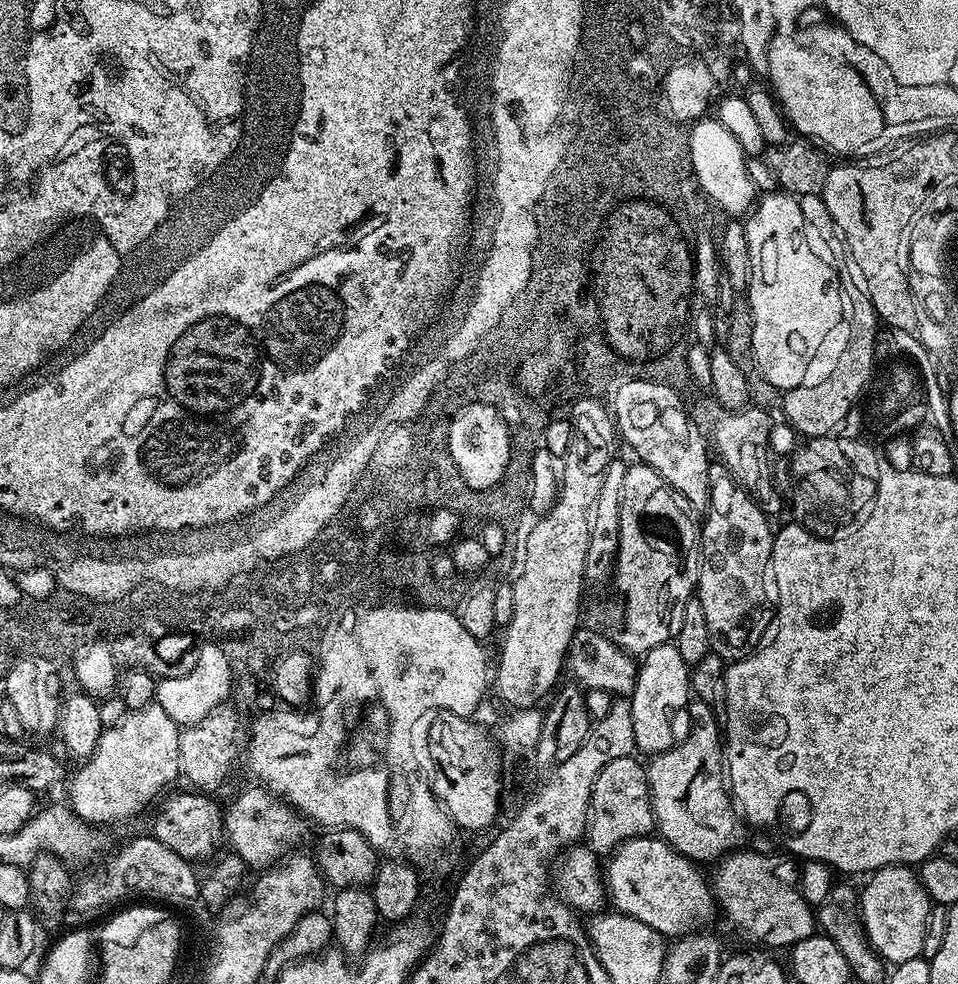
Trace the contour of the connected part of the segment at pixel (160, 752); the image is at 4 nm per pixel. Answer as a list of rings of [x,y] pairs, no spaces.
[[[158,703],[127,711],[112,727],[105,727],[92,755],[67,781],[73,812],[93,826],[116,824],[136,816],[172,779],[181,775],[179,736],[181,729]]]

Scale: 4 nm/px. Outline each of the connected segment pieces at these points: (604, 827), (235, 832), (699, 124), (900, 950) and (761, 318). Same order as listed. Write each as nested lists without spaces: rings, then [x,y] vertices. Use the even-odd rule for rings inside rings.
[[[635,755],[614,758],[598,774],[590,794],[586,844],[597,854],[611,854],[625,840],[647,836],[653,831],[652,799],[648,793],[648,774]]]
[[[251,786],[229,808],[223,809],[223,835],[228,836],[232,843],[231,851],[236,853],[248,866],[262,870],[274,864],[281,856],[285,855],[295,844],[306,840],[306,833],[284,809],[271,792],[259,787]]]
[[[701,118],[691,128],[692,132],[687,133],[688,159],[690,171],[696,175],[701,190],[717,204],[713,204],[717,209],[725,213],[747,213],[753,207],[758,191],[747,173],[749,157],[742,150],[742,146],[736,143],[734,134],[730,134],[730,130],[726,130],[726,126],[722,126],[715,118]]]
[[[890,864],[867,877],[858,892],[858,919],[864,930],[869,948],[885,965],[895,966],[910,962],[921,955],[922,938],[930,915],[930,901],[920,884],[919,875],[911,867]]]
[[[783,190],[761,195],[746,219],[742,228],[752,267],[746,289],[754,322],[752,356],[766,382],[787,390],[800,385],[806,369],[824,356],[827,335],[842,320],[842,280],[812,249],[796,196]]]

